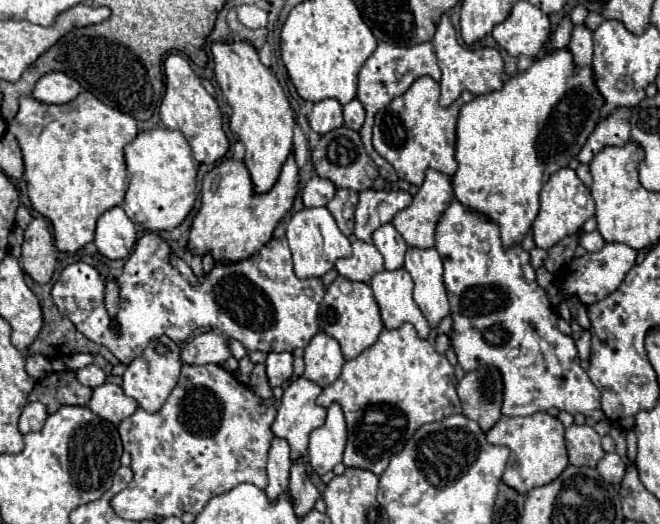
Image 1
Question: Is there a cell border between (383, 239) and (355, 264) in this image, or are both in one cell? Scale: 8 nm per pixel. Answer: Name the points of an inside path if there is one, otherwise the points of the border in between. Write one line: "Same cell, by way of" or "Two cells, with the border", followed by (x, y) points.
Two cells, with the border (372, 243), (377, 247), (377, 250), (379, 250), (379, 252), (383, 255), (384, 269)

